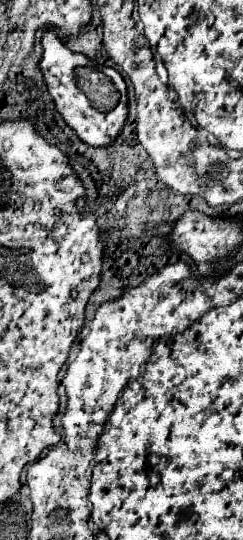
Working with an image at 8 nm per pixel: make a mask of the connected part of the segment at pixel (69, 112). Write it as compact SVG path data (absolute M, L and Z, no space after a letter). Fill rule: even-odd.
M45 32L43 34L43 58L41 58L41 72L45 76L45 84L49 88L49 94L55 102L57 112L63 116L63 120L75 130L75 134L79 136L79 140L83 140L87 146L99 148L99 146L111 146L113 140L117 140L117 136L123 130L123 124L127 122L127 112L129 106L119 104L119 110L111 110L111 112L99 112L91 106L89 98L79 90L77 80L75 80L75 70L79 66L93 66L89 58L85 58L83 54L75 54L71 52L53 32Z

